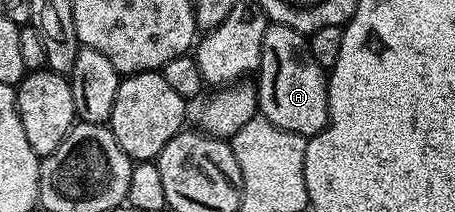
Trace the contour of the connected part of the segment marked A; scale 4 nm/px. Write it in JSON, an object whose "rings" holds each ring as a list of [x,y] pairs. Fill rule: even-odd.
{"rings":[[[269,22],[262,41],[262,53],[260,54],[260,66],[258,68],[259,75],[259,114],[274,125],[278,125],[278,129],[286,129],[290,133],[311,137],[328,126],[328,80],[326,71],[325,68],[318,65],[318,61],[314,61],[314,57],[308,52],[308,40],[305,32],[290,29],[290,25]]]}

